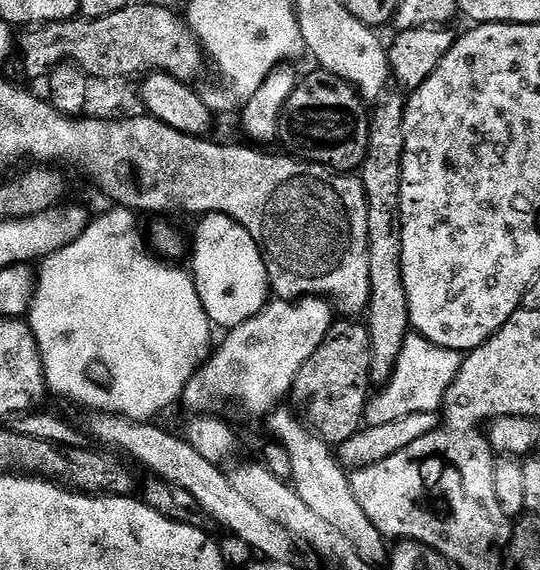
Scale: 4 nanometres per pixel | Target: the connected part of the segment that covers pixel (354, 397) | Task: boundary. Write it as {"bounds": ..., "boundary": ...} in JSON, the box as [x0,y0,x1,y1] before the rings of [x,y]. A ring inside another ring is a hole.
{"bounds":[290,319,372,447],"boundary":[[[340,319],[330,327],[328,338],[318,351],[306,359],[302,371],[298,371],[298,379],[294,379],[290,394],[291,408],[329,446],[339,447],[360,432],[365,424],[365,409],[372,385],[371,362],[367,324],[356,319]]]}

